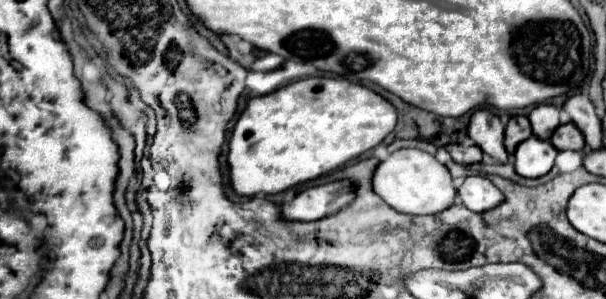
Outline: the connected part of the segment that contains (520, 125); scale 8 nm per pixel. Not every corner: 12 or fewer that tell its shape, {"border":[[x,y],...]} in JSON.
{"border":[[512,116],[506,124],[508,154],[532,136],[526,116]]}

